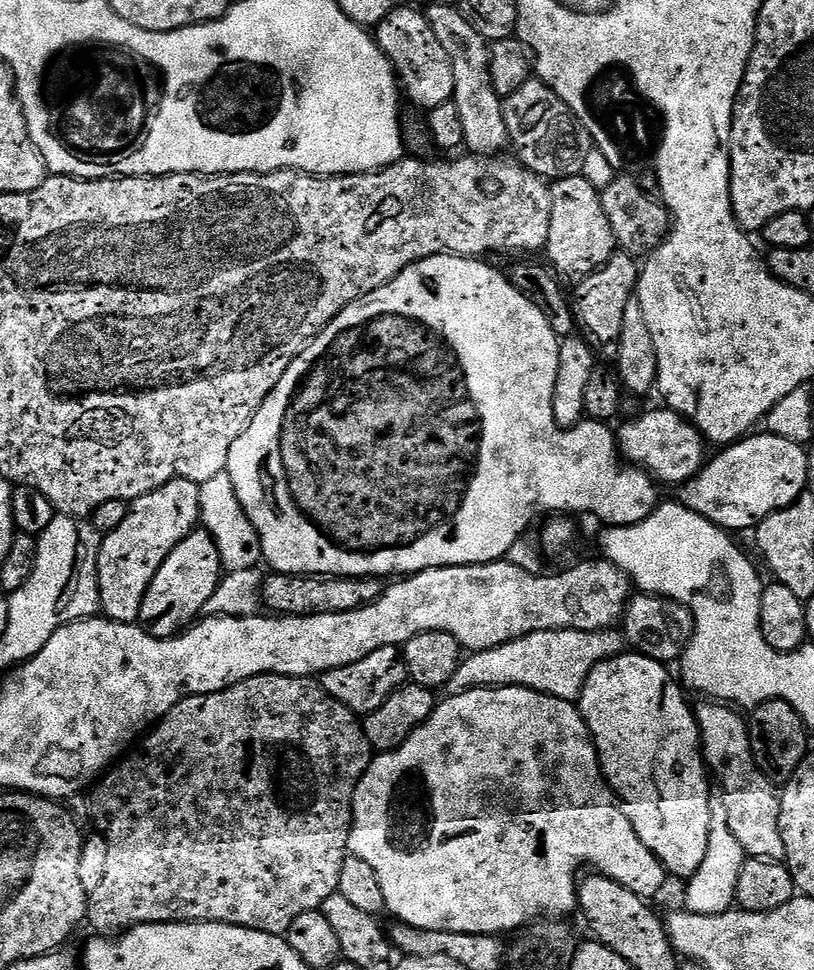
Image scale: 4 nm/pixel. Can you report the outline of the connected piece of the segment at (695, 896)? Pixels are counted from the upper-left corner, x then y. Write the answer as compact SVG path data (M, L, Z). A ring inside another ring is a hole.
M722 802L713 803L710 810L710 838L706 842L706 858L702 858L702 866L693 876L687 877L688 889L684 892L683 907L689 912L698 914L722 914L736 904L738 878L742 874L742 866L746 853L742 842L734 836L734 830L728 825L728 811Z

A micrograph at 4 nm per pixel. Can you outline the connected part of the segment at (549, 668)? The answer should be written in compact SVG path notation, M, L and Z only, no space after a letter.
M551 628L528 632L516 640L499 644L497 648L474 652L461 659L450 684L456 692L465 692L468 688L519 686L533 688L535 692L546 692L549 696L557 696L559 700L576 702L580 699L590 670L611 656L621 655L625 648L626 641L620 630L580 632L576 628Z

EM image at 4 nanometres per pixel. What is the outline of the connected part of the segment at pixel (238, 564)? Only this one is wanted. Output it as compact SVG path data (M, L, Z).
M227 471L214 474L210 482L200 485L200 524L203 531L214 538L220 555L220 566L225 573L261 567L264 551L258 538L258 530L254 530L254 522L250 522L242 502L238 502L234 482Z

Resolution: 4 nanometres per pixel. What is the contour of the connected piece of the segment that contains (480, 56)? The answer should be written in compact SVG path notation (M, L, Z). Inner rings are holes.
M432 4L429 8L426 8L426 15L430 22L430 30L434 30L434 38L438 38L438 42L442 42L442 50L446 50L446 54L452 63L452 69L454 70L454 94L452 100L455 101L458 115L462 120L462 129L465 135L464 144L467 151L472 154L503 153L503 148L507 149L510 141L506 130L502 98L494 90L490 78L489 41L484 40L482 34L478 34L478 30L474 30L474 26L470 26L470 22L466 22L466 18L461 14L459 7L452 5L451 8L448 4Z

